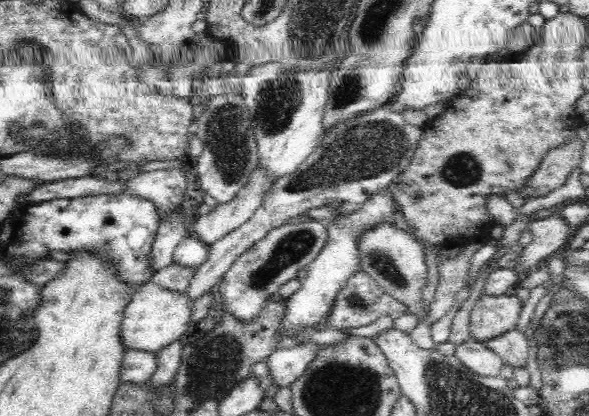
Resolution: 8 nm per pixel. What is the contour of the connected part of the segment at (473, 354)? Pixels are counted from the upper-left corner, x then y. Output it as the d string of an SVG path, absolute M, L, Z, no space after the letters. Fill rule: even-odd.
M471 337L456 347L454 356L473 373L482 376L499 376L504 364L499 355Z

